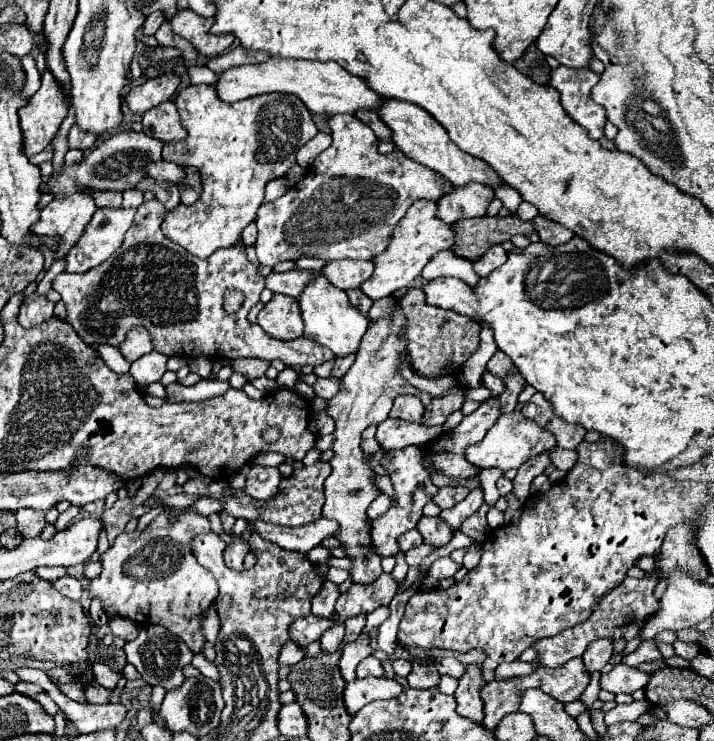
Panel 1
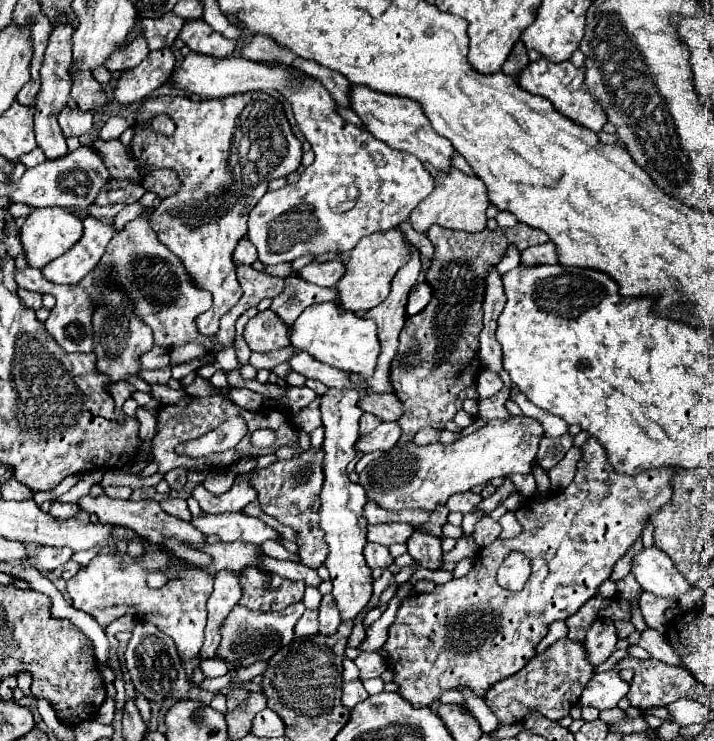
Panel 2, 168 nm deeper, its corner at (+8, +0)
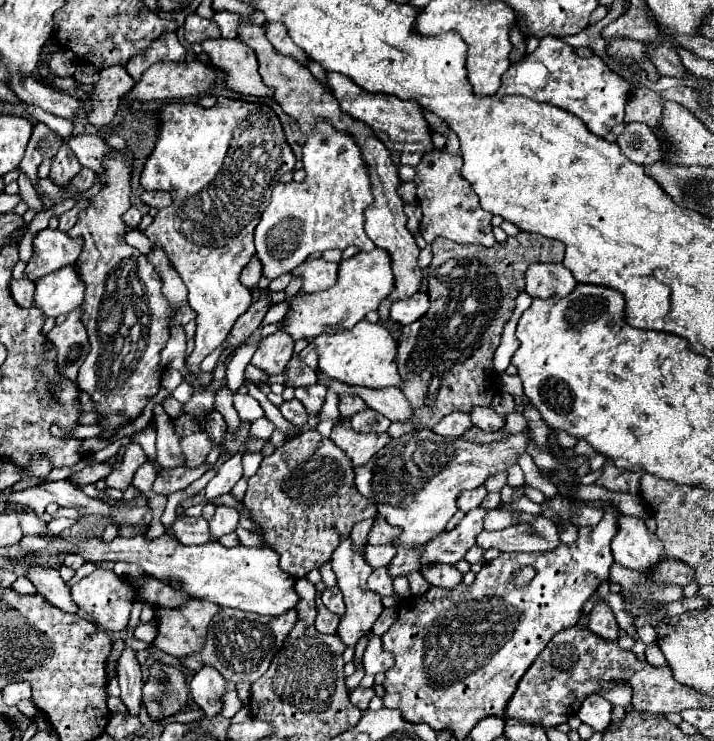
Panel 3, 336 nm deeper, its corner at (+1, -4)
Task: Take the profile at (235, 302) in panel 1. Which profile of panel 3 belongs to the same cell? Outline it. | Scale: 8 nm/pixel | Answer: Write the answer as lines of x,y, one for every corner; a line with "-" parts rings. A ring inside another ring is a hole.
219,97
217,103
209,109
201,107
199,103
181,101
161,109
159,139
141,173
141,187
169,191
173,203
171,207
161,209
155,215
155,221
143,233
153,245
159,243
157,247
167,253
171,265
187,285
189,305
197,313
195,349
185,361
189,373
193,375
193,387
207,387
213,381
213,373
201,371
201,361
227,339
233,323
251,305
251,291
241,285
239,275
255,255
253,231
265,207
269,205
271,191
277,185
277,179
283,173
293,171
293,167
295,155
283,137
277,115
267,105

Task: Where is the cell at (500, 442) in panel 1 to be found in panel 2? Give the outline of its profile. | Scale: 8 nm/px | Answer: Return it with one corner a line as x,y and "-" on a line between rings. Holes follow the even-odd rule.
526,415
510,419
494,419
484,427
458,439
452,445
426,445
418,447
410,441
406,447
384,453
380,459
370,461
360,473
360,485
368,491
368,499
380,503
384,509
428,509
446,503
450,495
470,491
474,485
486,485
494,477
506,477
510,473
528,475
538,451
538,443
544,437
542,425
-
370,489
382,489
372,493

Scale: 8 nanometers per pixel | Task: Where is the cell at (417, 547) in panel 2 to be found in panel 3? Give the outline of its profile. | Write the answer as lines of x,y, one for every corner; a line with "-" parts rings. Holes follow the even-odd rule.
429,565
421,573
429,585
443,589
453,589
463,581
463,575
453,565

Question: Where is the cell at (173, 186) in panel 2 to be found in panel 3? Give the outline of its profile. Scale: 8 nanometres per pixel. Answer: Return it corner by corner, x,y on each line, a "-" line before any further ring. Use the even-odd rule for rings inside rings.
145,191
141,195
141,201
153,209
163,209
171,205
171,195
167,191

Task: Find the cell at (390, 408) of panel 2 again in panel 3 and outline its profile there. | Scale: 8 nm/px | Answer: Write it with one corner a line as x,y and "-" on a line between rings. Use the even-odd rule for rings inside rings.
337,393
337,397
339,397
339,415
341,417
353,417
357,411
365,409
365,401
359,395

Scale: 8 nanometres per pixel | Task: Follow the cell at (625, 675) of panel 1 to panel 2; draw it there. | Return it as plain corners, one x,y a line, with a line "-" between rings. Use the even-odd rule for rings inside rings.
616,669
596,673
590,683
584,687
580,697
580,705
590,705
596,709
610,709
616,707
618,701
628,693
630,685
620,677

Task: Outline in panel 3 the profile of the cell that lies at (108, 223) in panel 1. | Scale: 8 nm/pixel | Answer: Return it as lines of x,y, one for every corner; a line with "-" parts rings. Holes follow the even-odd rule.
75,265
59,269
47,277
43,277
33,295
33,307
37,307
43,317
59,317
63,313
71,313
73,309
81,307
83,291

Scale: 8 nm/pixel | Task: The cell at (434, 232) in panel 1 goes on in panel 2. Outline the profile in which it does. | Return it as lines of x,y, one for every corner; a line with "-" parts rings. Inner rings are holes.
392,227
390,231
378,231
374,235
368,235
354,247
352,251
346,251
340,255
340,259
346,265
346,275
338,281
336,289
340,293
340,305
350,311
368,311
374,305
382,303
388,295
388,285
394,279
396,271
406,265
406,243
408,237
400,227

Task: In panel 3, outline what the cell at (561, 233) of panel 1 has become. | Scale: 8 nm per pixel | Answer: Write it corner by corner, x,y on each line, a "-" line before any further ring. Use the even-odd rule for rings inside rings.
535,263
527,271
527,295
531,299
561,299
573,291
577,281
561,263

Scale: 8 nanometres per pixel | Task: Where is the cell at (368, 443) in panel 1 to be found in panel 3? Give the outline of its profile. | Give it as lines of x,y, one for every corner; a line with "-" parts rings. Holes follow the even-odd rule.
365,407
365,411
359,411
357,415
351,417
351,425
353,425
353,429
363,431
363,433
371,433
371,431
381,433
381,431
387,431
391,421
381,417
377,411

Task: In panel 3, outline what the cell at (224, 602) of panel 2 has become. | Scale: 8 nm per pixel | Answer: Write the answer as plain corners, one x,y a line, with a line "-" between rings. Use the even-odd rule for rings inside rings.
203,667
199,673
193,675
189,691
193,695
193,701
205,711
205,715
215,717
223,709
223,695
227,693
227,681
213,667

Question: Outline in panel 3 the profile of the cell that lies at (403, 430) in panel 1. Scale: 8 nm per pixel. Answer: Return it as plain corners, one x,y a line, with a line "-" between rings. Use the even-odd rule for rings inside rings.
339,419
333,425
333,431
329,435
329,439
347,453
347,457
353,461
353,465
365,465
379,449
385,447
385,443
389,443
389,435
387,433
359,433
351,427
349,419

